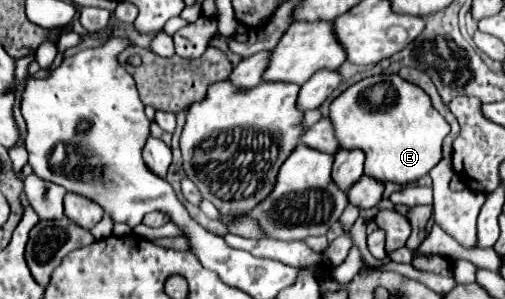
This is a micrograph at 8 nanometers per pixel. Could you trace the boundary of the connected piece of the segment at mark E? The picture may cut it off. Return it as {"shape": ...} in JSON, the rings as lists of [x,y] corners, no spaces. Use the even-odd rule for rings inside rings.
{"shape":[[[376,75],[354,83],[330,103],[330,119],[342,147],[360,147],[366,153],[366,175],[398,185],[430,173],[442,159],[442,141],[450,133],[450,125],[432,107],[430,97],[400,75]]]}

